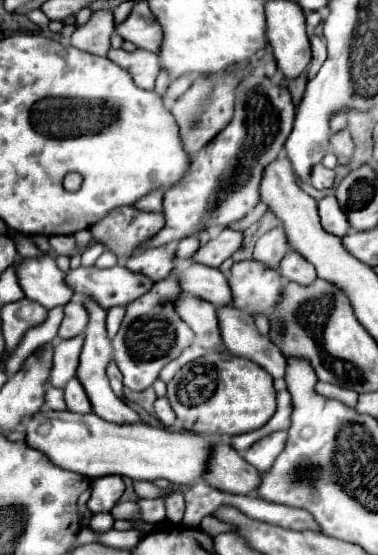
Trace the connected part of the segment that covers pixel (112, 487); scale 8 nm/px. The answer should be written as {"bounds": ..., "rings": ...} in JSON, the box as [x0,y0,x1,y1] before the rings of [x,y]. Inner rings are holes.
{"bounds":[87,475,125,515],"rings":[[[117,475],[99,477],[97,481],[93,481],[91,499],[89,499],[89,503],[87,503],[89,511],[91,511],[93,515],[111,511],[111,509],[115,507],[115,503],[119,501],[123,489],[125,489],[125,485],[123,485],[123,479],[121,479],[121,477],[117,477]]]}

